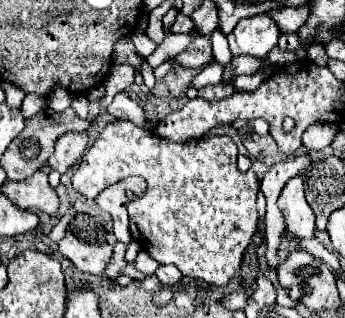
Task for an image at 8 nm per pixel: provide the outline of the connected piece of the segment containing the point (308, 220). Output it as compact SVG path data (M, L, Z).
M302 174L290 178L278 198L278 206L284 214L286 228L300 236L300 238L312 238L314 236L314 212L308 206L304 198L304 186L302 186Z

